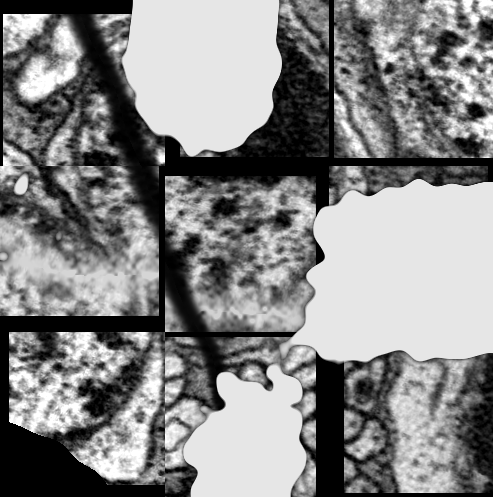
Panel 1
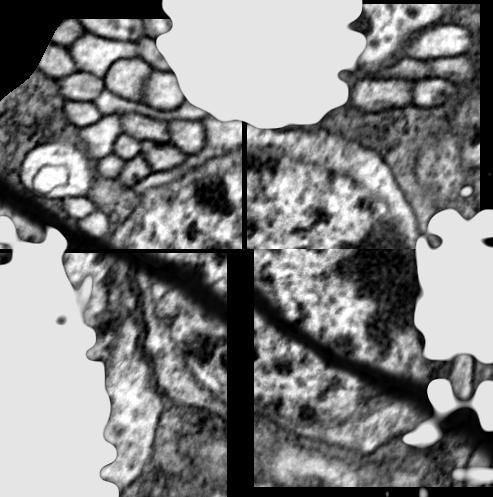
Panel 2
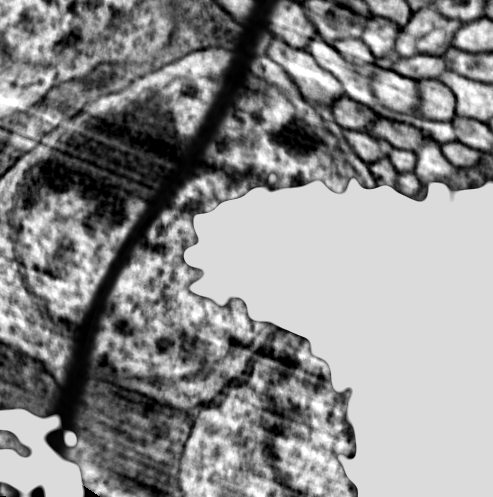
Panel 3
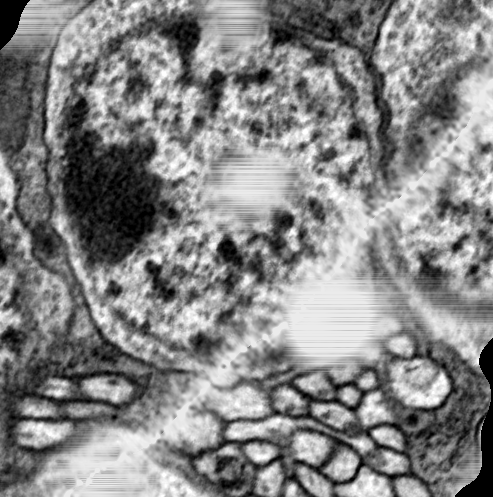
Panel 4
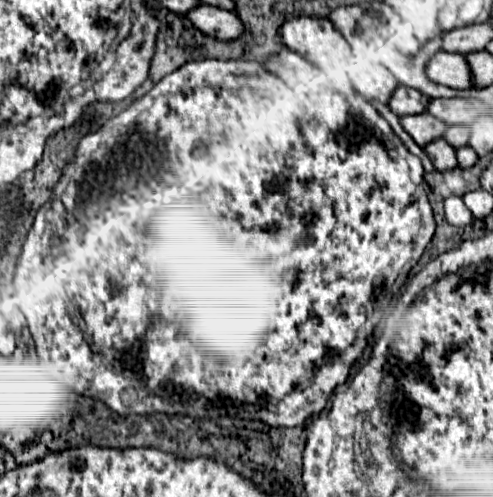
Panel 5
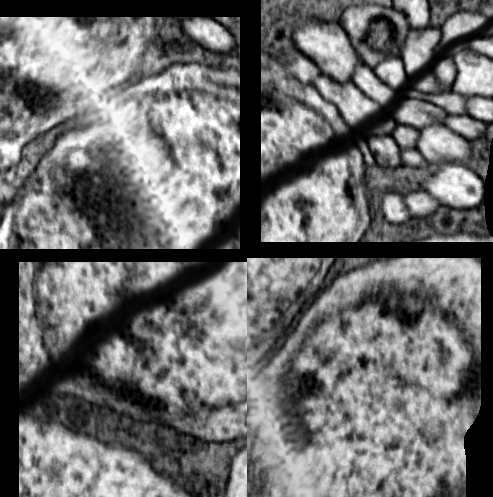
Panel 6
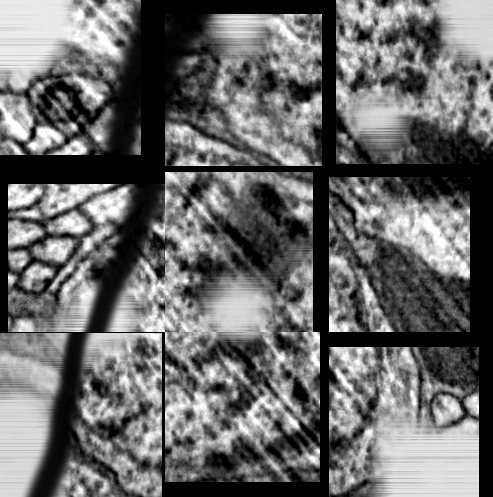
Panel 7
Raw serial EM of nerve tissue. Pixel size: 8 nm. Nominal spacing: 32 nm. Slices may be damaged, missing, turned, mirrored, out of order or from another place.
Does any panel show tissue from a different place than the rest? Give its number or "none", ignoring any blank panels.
none

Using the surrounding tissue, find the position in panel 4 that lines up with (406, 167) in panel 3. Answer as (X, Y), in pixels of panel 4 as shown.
(353, 391)

